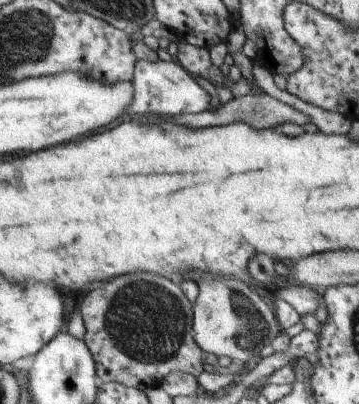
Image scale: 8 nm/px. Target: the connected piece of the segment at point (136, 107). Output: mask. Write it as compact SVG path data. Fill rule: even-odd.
M136 58L131 81L134 95L132 95L132 103L128 105L128 115L154 114L171 118L177 115L197 114L208 109L210 95L175 60Z

